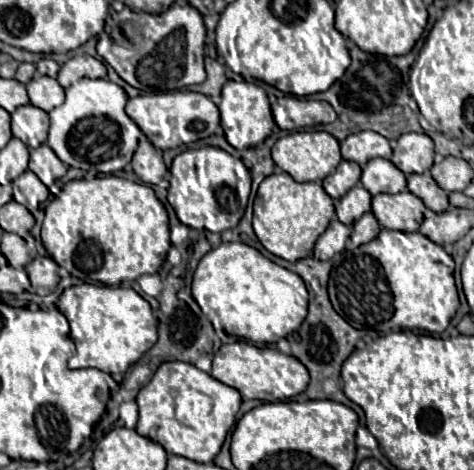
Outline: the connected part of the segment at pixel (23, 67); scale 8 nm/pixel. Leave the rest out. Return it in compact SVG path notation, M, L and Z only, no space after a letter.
M20 64L18 66L18 72L16 72L16 80L18 82L22 82L22 84L26 84L32 76L34 76L34 72L36 72L36 66L34 64Z

